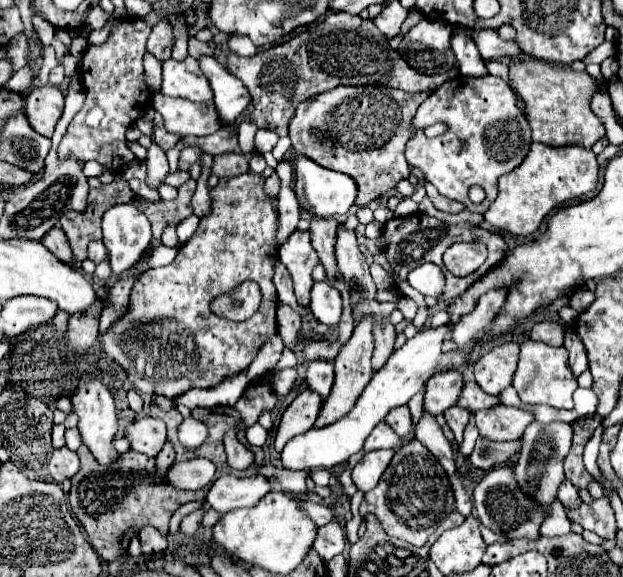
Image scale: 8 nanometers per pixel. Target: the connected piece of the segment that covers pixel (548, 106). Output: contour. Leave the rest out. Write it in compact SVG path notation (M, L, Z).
M535 58L511 62L509 64L509 80L511 80L511 88L525 102L525 114L527 114L527 120L529 120L531 130L533 130L533 142L541 142L541 144L547 144L547 146L583 144L587 150L591 150L591 146L605 136L603 122L591 110L591 98L593 98L595 92L605 88L605 84L607 84L605 80L597 80L597 78L589 76L587 72L573 74L573 70L565 70L563 64L551 66L551 62L535 60Z

